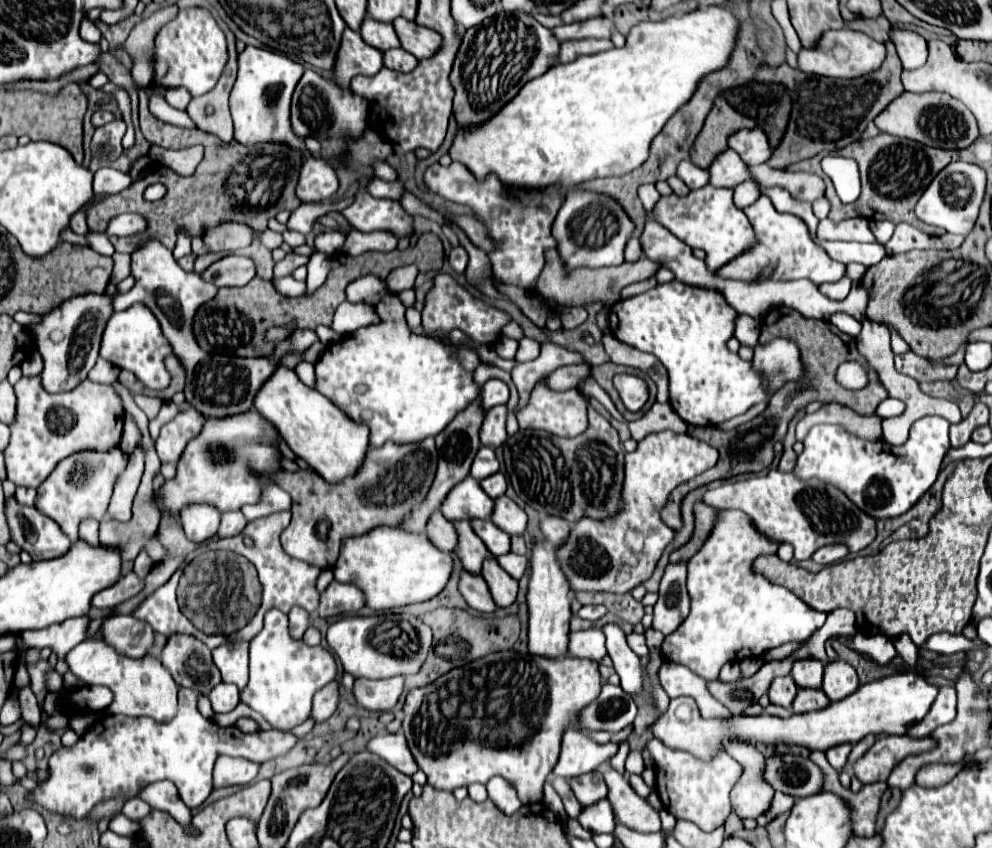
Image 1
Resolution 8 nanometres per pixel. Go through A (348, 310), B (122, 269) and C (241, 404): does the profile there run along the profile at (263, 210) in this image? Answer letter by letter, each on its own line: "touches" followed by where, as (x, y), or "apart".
A: apart
B: touches (122, 252)
C: touches (150, 239)

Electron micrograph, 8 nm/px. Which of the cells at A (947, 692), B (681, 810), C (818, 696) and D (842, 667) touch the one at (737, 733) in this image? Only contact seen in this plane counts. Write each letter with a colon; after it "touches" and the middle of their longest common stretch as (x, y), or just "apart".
A: touches (925, 714)
B: touches (687, 751)
C: touches (812, 710)
D: touches (846, 695)

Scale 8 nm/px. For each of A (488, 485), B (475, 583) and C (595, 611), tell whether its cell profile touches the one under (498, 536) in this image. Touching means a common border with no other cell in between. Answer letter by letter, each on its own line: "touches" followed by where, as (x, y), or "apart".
A: apart
B: apart
C: apart

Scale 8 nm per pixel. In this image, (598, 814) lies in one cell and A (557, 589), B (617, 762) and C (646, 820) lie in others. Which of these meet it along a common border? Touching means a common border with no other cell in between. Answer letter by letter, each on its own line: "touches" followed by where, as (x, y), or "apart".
A: apart
B: apart
C: touches (612, 810)

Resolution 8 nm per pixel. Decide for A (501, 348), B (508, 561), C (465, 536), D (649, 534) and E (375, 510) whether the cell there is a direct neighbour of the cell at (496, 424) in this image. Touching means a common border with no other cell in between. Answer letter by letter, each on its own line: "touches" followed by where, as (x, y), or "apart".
A: apart
B: apart
C: apart
D: apart
E: apart

